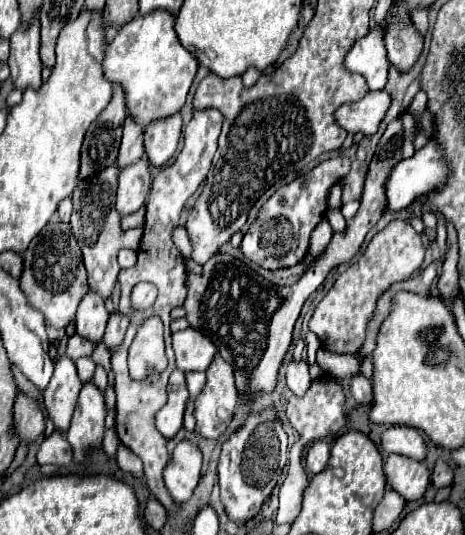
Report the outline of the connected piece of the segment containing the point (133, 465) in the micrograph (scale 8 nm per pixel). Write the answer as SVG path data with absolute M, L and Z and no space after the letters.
M119 446L119 450L117 450L117 464L119 464L119 468L123 470L123 472L129 472L129 474L133 474L139 482L143 482L143 464L139 462L139 458L127 448L127 446Z

